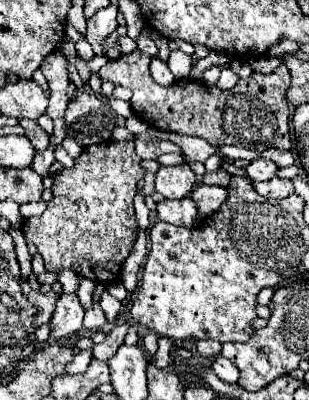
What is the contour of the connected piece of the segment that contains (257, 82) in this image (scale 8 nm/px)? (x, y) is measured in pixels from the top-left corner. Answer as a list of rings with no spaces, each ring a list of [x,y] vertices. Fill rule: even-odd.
[[[133,51],[127,53],[115,61],[109,61],[105,67],[99,69],[99,75],[103,81],[111,81],[113,85],[123,85],[133,91],[131,97],[131,107],[133,111],[151,127],[161,129],[161,131],[173,131],[181,135],[195,135],[203,137],[215,147],[221,145],[241,145],[253,151],[265,151],[269,147],[275,149],[289,149],[291,139],[289,139],[289,101],[287,101],[287,89],[289,89],[289,69],[285,65],[277,67],[275,73],[263,75],[263,73],[253,73],[247,79],[239,79],[237,85],[229,91],[223,91],[219,87],[207,87],[203,81],[193,81],[193,79],[181,79],[175,81],[173,85],[159,85],[153,81],[149,73],[149,57],[143,51]]]

